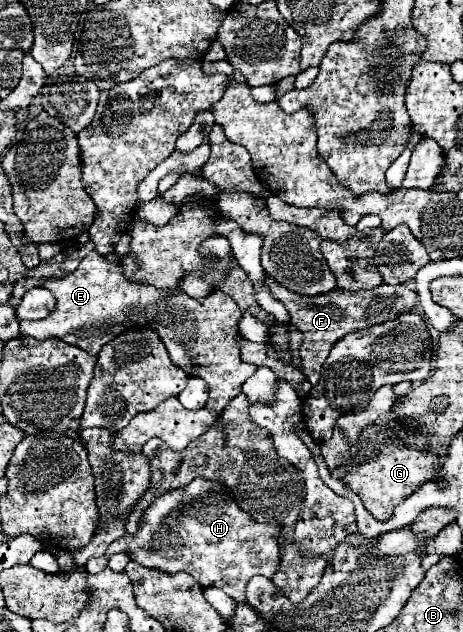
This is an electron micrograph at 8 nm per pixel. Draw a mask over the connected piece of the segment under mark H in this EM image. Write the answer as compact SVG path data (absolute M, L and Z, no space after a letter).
M198 476L196 480L192 480L192 484L184 488L176 488L176 492L164 492L162 496L158 496L142 514L138 532L126 534L124 538L112 542L106 550L106 556L124 552L130 556L130 560L146 568L158 568L170 574L188 572L202 588L208 586L222 588L230 598L238 602L246 602L244 592L248 580L256 574L272 578L276 568L280 566L280 536L282 536L280 524L260 524L252 520L252 516L240 510L228 488L224 488L220 482L204 480Z

